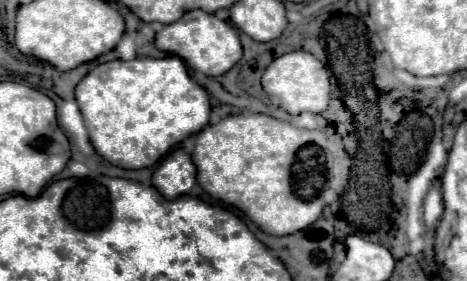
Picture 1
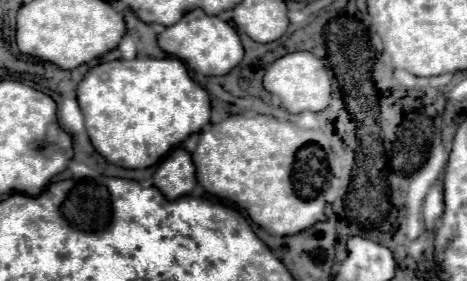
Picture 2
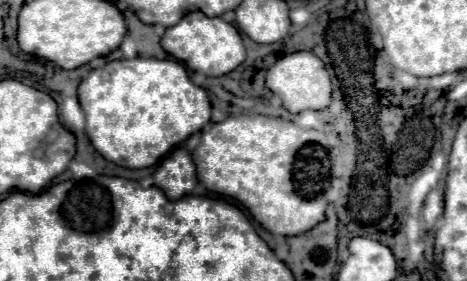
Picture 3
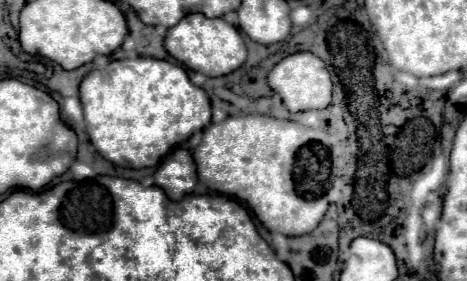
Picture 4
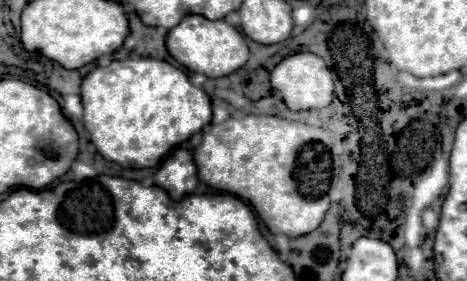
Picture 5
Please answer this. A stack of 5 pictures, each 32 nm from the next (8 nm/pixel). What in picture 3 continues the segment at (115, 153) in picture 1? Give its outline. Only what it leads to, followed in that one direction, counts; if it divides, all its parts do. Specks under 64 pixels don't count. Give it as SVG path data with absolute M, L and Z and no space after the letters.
M134 58L134 60L114 60L114 62L106 62L102 68L94 68L88 78L84 78L78 86L78 100L80 100L80 106L86 114L86 134L92 142L92 146L110 162L118 164L118 166L124 166L124 168L150 168L154 164L158 164L162 160L162 156L166 156L176 144L182 144L190 134L202 130L208 122L210 122L210 98L206 94L204 88L196 86L186 68L178 62L178 60L158 60L158 58Z

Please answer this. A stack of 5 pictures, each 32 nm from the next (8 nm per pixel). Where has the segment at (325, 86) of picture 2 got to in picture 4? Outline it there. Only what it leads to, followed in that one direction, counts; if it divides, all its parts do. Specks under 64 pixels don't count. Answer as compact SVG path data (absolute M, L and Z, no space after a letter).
M296 52L296 54L282 58L268 72L268 86L282 98L284 106L290 112L326 108L332 100L332 80L326 70L326 64L312 52Z

